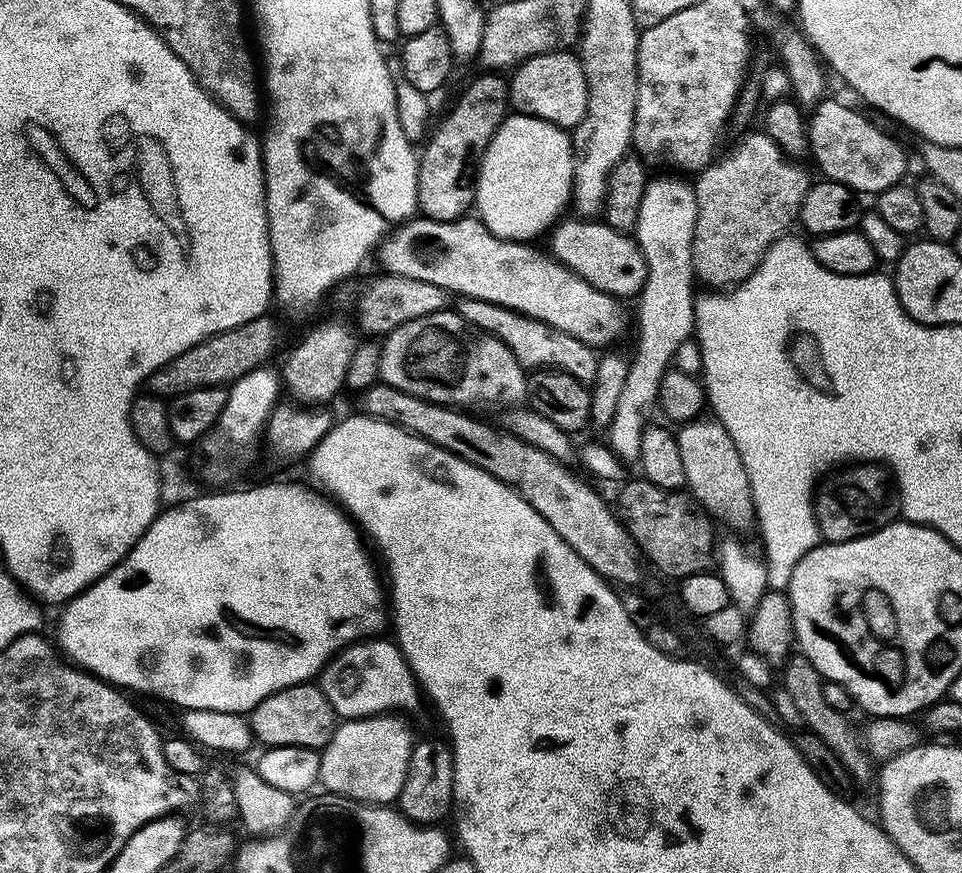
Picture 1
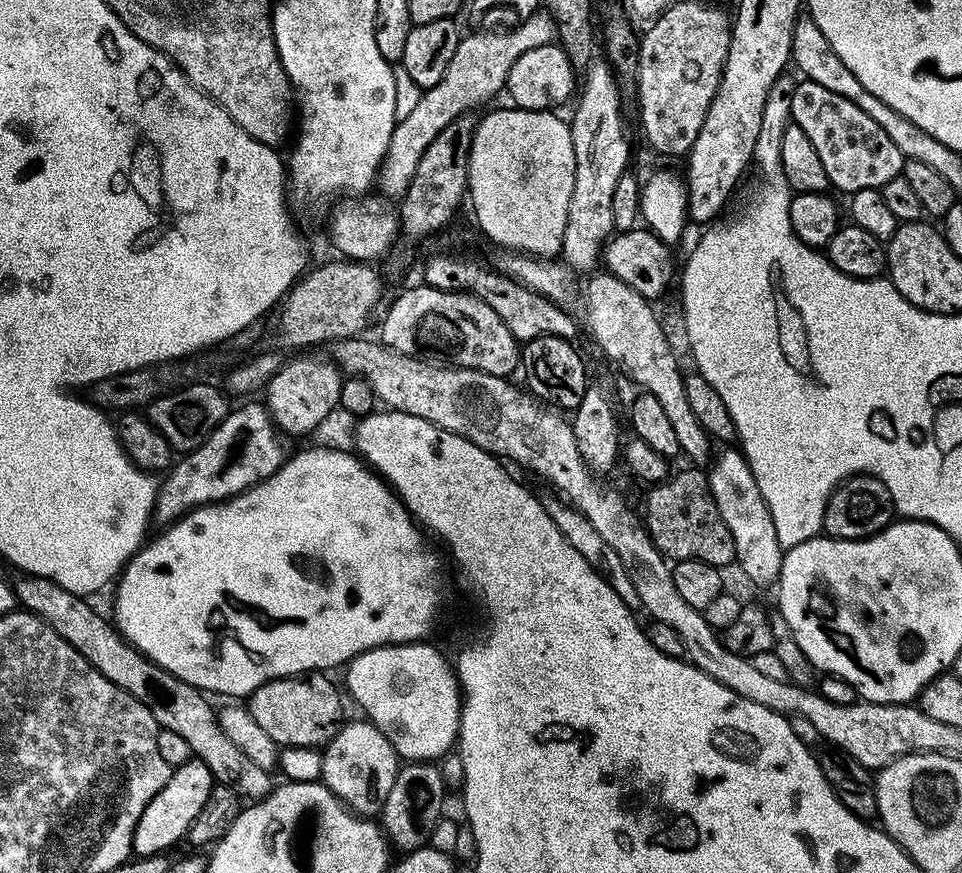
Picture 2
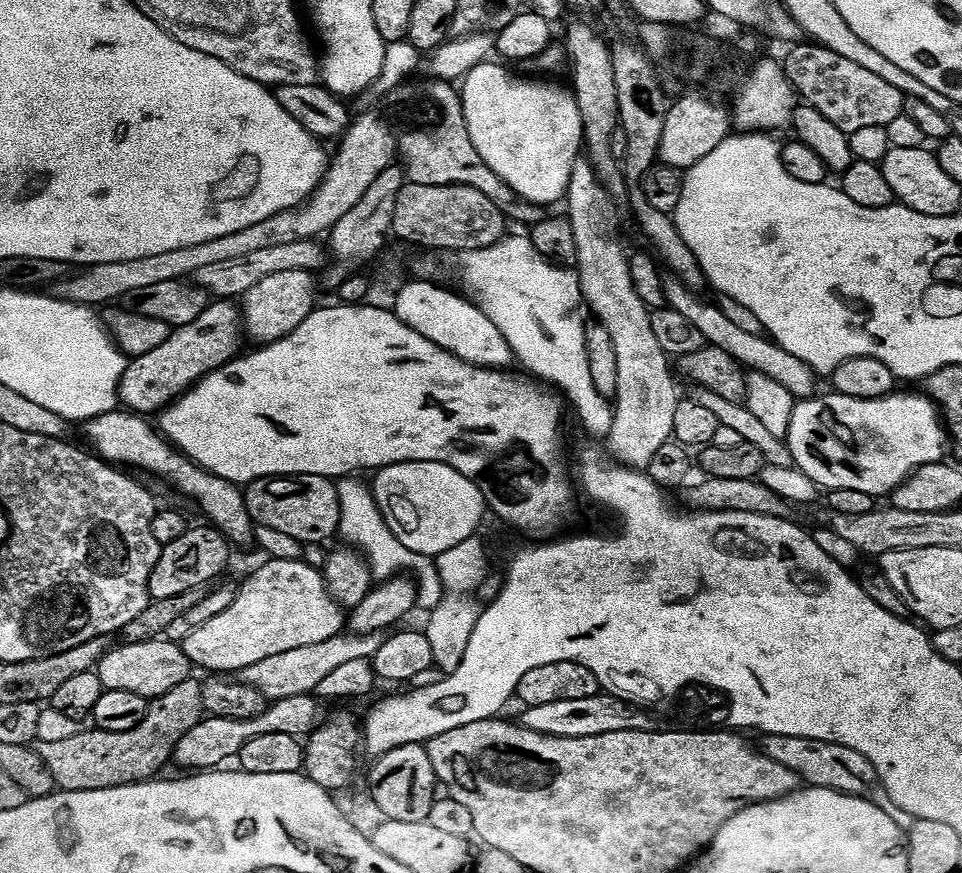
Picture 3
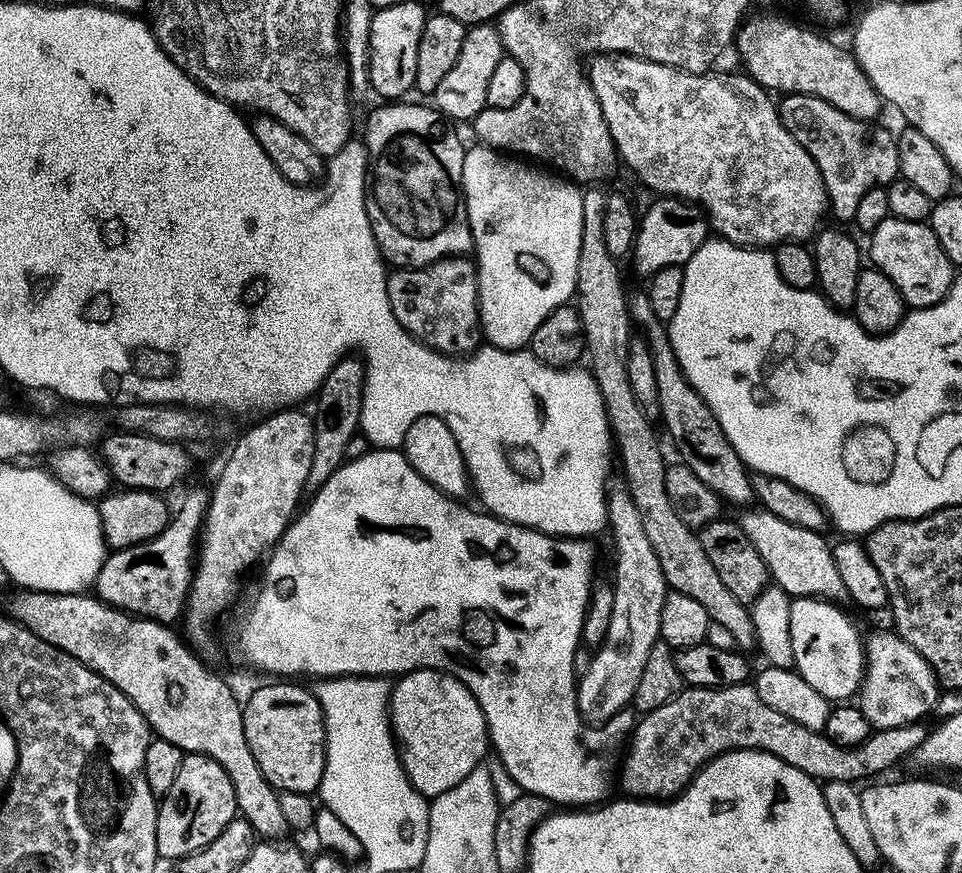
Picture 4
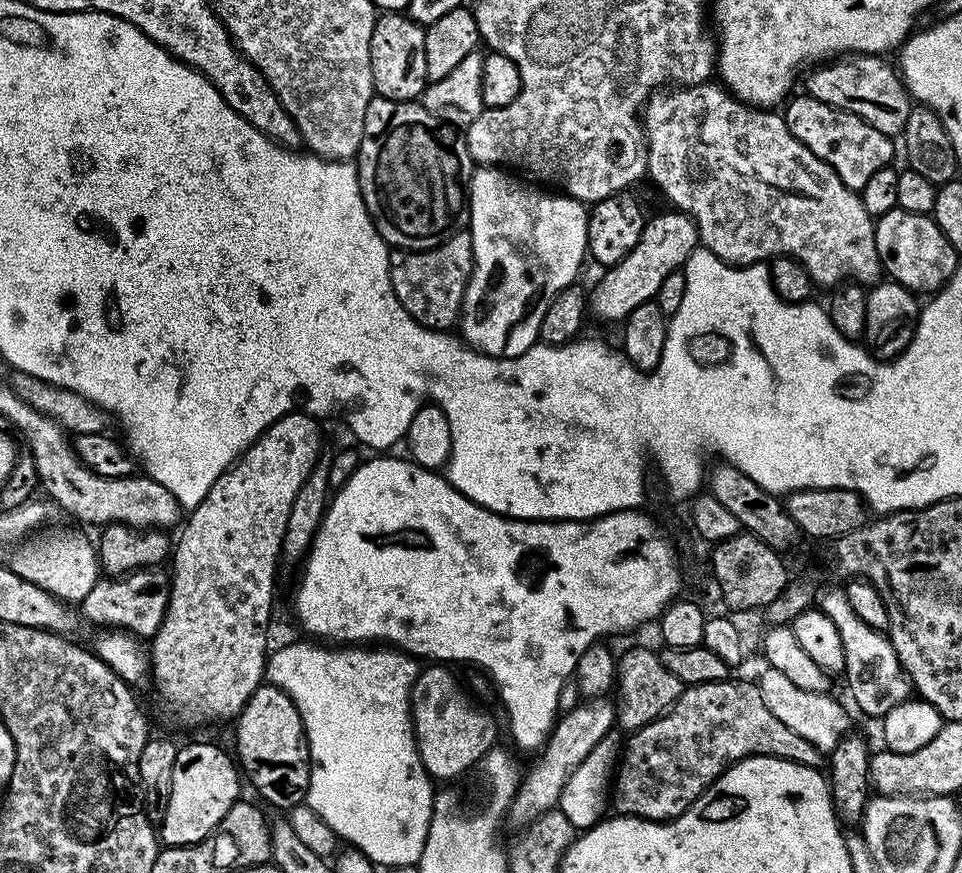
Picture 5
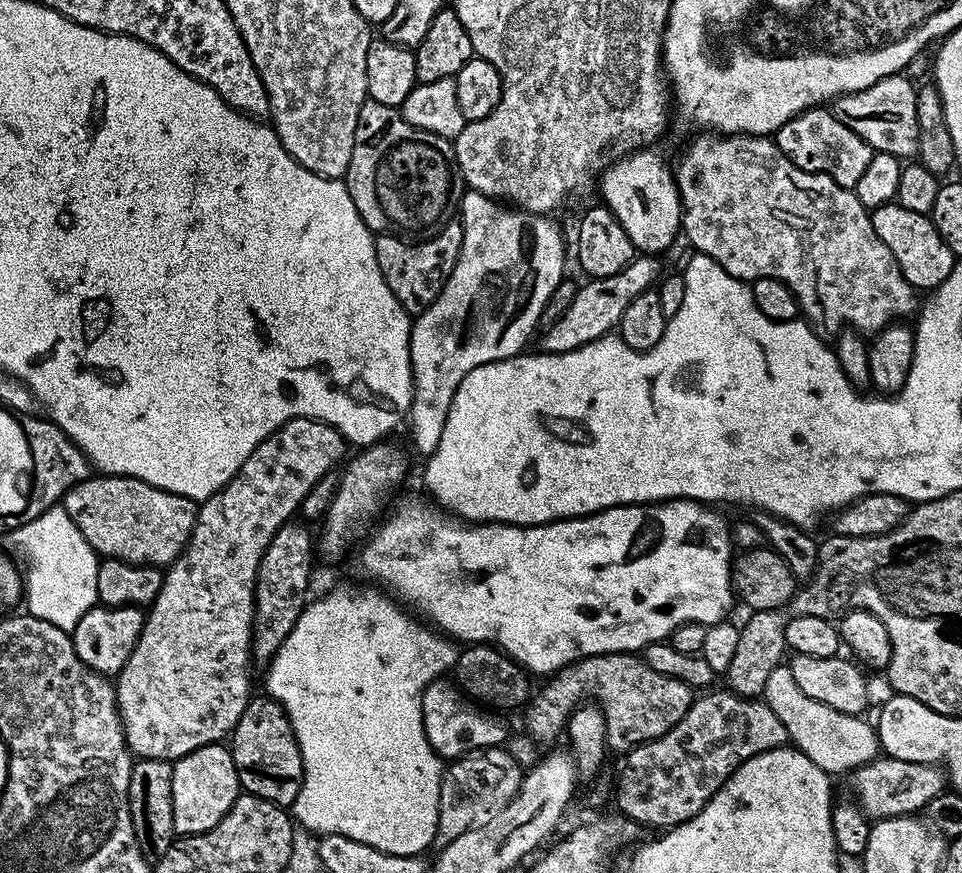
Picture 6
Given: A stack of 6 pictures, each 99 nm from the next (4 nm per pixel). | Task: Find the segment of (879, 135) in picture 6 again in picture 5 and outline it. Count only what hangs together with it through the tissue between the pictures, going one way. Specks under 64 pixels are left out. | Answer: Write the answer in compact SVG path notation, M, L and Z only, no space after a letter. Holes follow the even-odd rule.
M856 54L851 58L837 59L830 68L822 66L808 80L807 95L841 114L857 116L865 124L889 138L903 133L910 111L910 97L897 69L887 64L887 59L876 54Z

